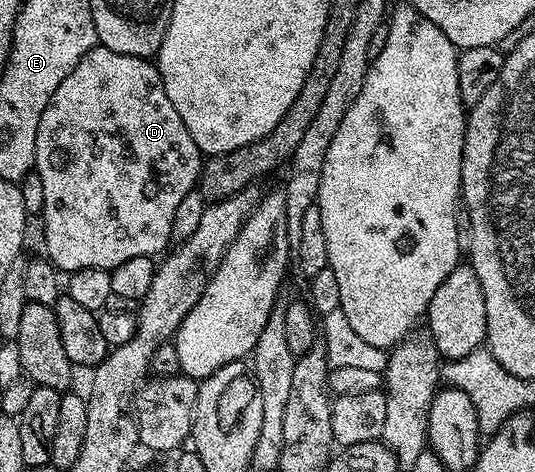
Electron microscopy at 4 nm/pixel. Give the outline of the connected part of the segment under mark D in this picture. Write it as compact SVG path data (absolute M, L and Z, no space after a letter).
M102 45L89 50L60 80L60 88L52 92L52 100L48 108L40 116L40 128L36 128L36 156L34 157L34 170L38 172L41 183L44 184L44 206L40 215L43 222L42 234L46 237L45 257L62 272L73 272L84 268L100 268L101 270L114 270L124 260L133 260L136 256L158 256L158 253L172 242L172 216L176 216L176 208L180 200L188 196L190 190L195 189L204 165L204 155L196 148L192 136L188 136L188 128L184 128L184 120L180 120L180 112L172 108L172 100L168 100L168 92L164 92L162 77L157 65L153 61L124 56L120 52L112 52Z

